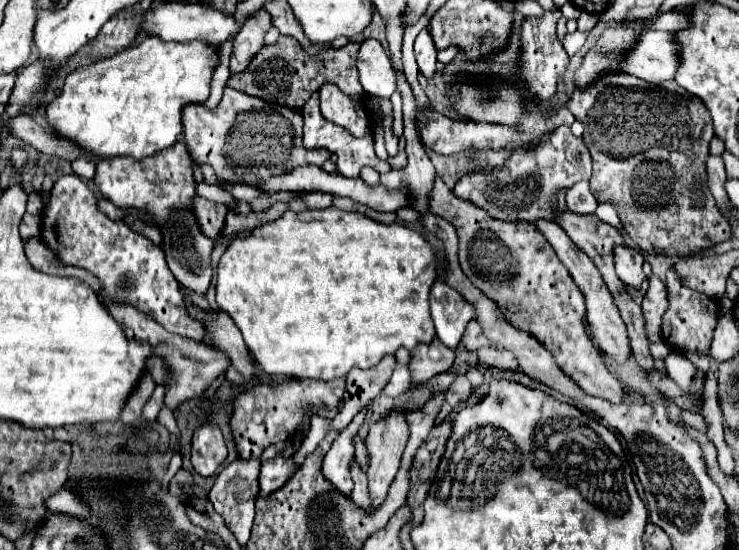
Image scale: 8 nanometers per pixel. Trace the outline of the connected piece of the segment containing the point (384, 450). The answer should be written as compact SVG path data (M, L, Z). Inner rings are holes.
M392 412L392 414L386 414L382 420L370 422L370 430L368 430L368 438L366 438L366 452L368 452L370 462L368 462L366 476L368 476L368 492L370 492L370 510L372 512L376 512L382 506L382 502L386 500L388 488L398 472L406 442L408 442L408 424L404 418L404 412Z

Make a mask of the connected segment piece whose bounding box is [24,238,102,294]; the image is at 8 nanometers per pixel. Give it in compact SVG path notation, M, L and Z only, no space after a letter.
M30 238L26 244L24 244L24 250L26 250L26 256L30 260L30 264L40 270L40 272L46 272L46 274L52 274L52 276L64 276L64 278L78 278L82 280L84 284L88 284L96 294L102 294L102 284L100 280L84 270L84 268L76 268L76 266L66 266L62 262L58 262L56 254L40 240L40 238Z

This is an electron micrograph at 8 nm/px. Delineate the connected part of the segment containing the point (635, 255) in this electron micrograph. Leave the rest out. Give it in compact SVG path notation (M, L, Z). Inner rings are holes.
M628 246L616 248L616 274L626 286L632 286L636 290L642 288L642 282L646 280L646 274L642 272L642 264L644 258L638 250Z

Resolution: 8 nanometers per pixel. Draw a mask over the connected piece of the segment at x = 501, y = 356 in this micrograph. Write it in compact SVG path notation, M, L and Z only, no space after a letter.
M492 346L480 348L478 356L486 366L494 366L494 368L502 368L502 370L518 370L520 368L516 356L502 348L492 348Z

